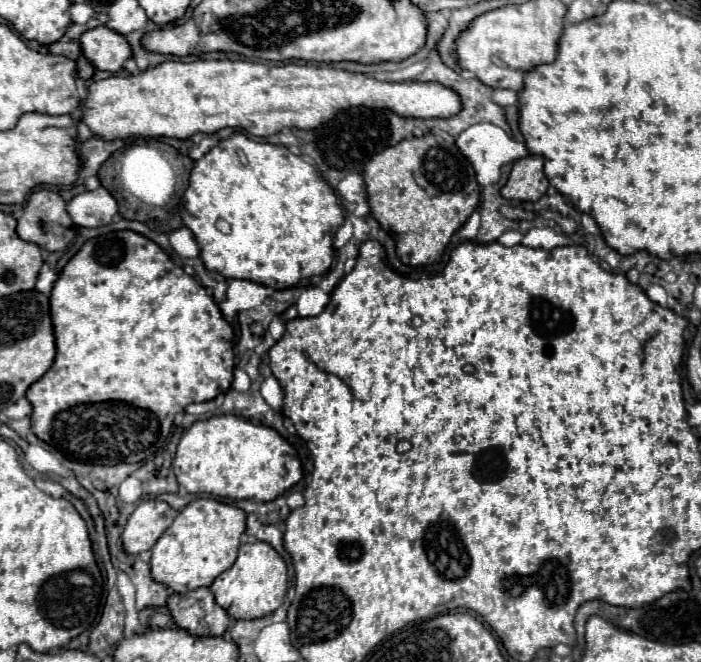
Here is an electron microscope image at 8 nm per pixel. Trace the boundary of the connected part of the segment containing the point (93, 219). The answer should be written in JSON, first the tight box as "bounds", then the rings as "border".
{"bounds":[68,188,118,228],"border":[[[96,188],[92,192],[82,192],[68,202],[68,214],[76,226],[98,228],[110,224],[118,204],[106,188]]]}

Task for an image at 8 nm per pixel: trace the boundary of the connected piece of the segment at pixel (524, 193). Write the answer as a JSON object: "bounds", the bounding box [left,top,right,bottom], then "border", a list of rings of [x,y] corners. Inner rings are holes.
{"bounds":[500,156,548,202],"border":[[[524,156],[514,162],[508,182],[500,188],[500,194],[506,200],[536,202],[548,190],[548,180],[544,176],[544,158],[542,156]]]}

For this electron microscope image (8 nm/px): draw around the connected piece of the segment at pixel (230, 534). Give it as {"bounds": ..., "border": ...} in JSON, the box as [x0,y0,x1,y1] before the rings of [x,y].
{"bounds":[150,498,246,594],"border":[[[214,498],[190,502],[154,544],[150,558],[152,578],[178,594],[186,594],[200,586],[210,586],[218,574],[234,564],[244,528],[246,514],[232,504],[222,504]]]}

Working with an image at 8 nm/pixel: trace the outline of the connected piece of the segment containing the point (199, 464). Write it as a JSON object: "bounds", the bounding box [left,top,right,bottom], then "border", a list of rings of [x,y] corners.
{"bounds":[172,414,302,502],"border":[[[232,414],[194,422],[182,436],[172,466],[178,484],[190,494],[210,494],[230,500],[270,502],[302,478],[296,450],[276,430]]]}

